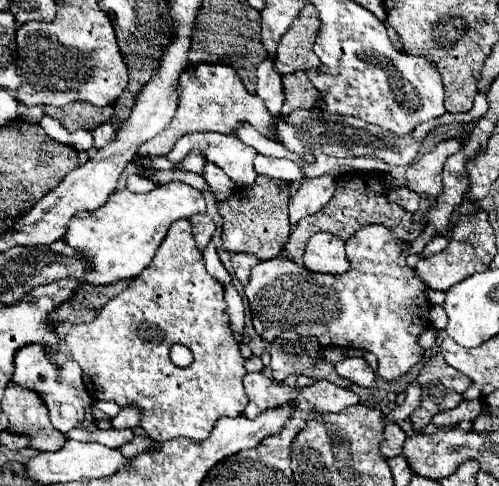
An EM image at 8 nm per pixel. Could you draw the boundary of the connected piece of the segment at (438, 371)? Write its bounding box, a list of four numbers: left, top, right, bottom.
[410,353,470,431]

